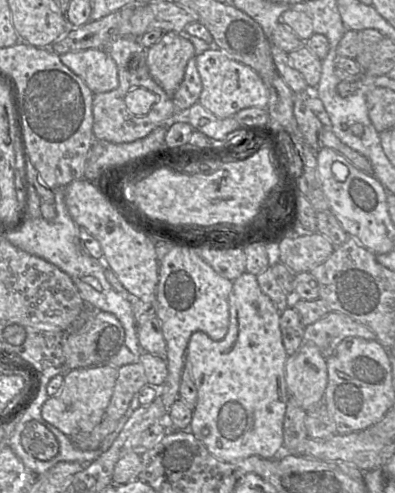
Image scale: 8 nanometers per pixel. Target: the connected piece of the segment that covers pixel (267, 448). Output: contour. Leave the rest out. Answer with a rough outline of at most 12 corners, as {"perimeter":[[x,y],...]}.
{"perimeter":[[246,271],[228,332],[190,337],[188,430],[277,459],[290,397],[281,313]]}

